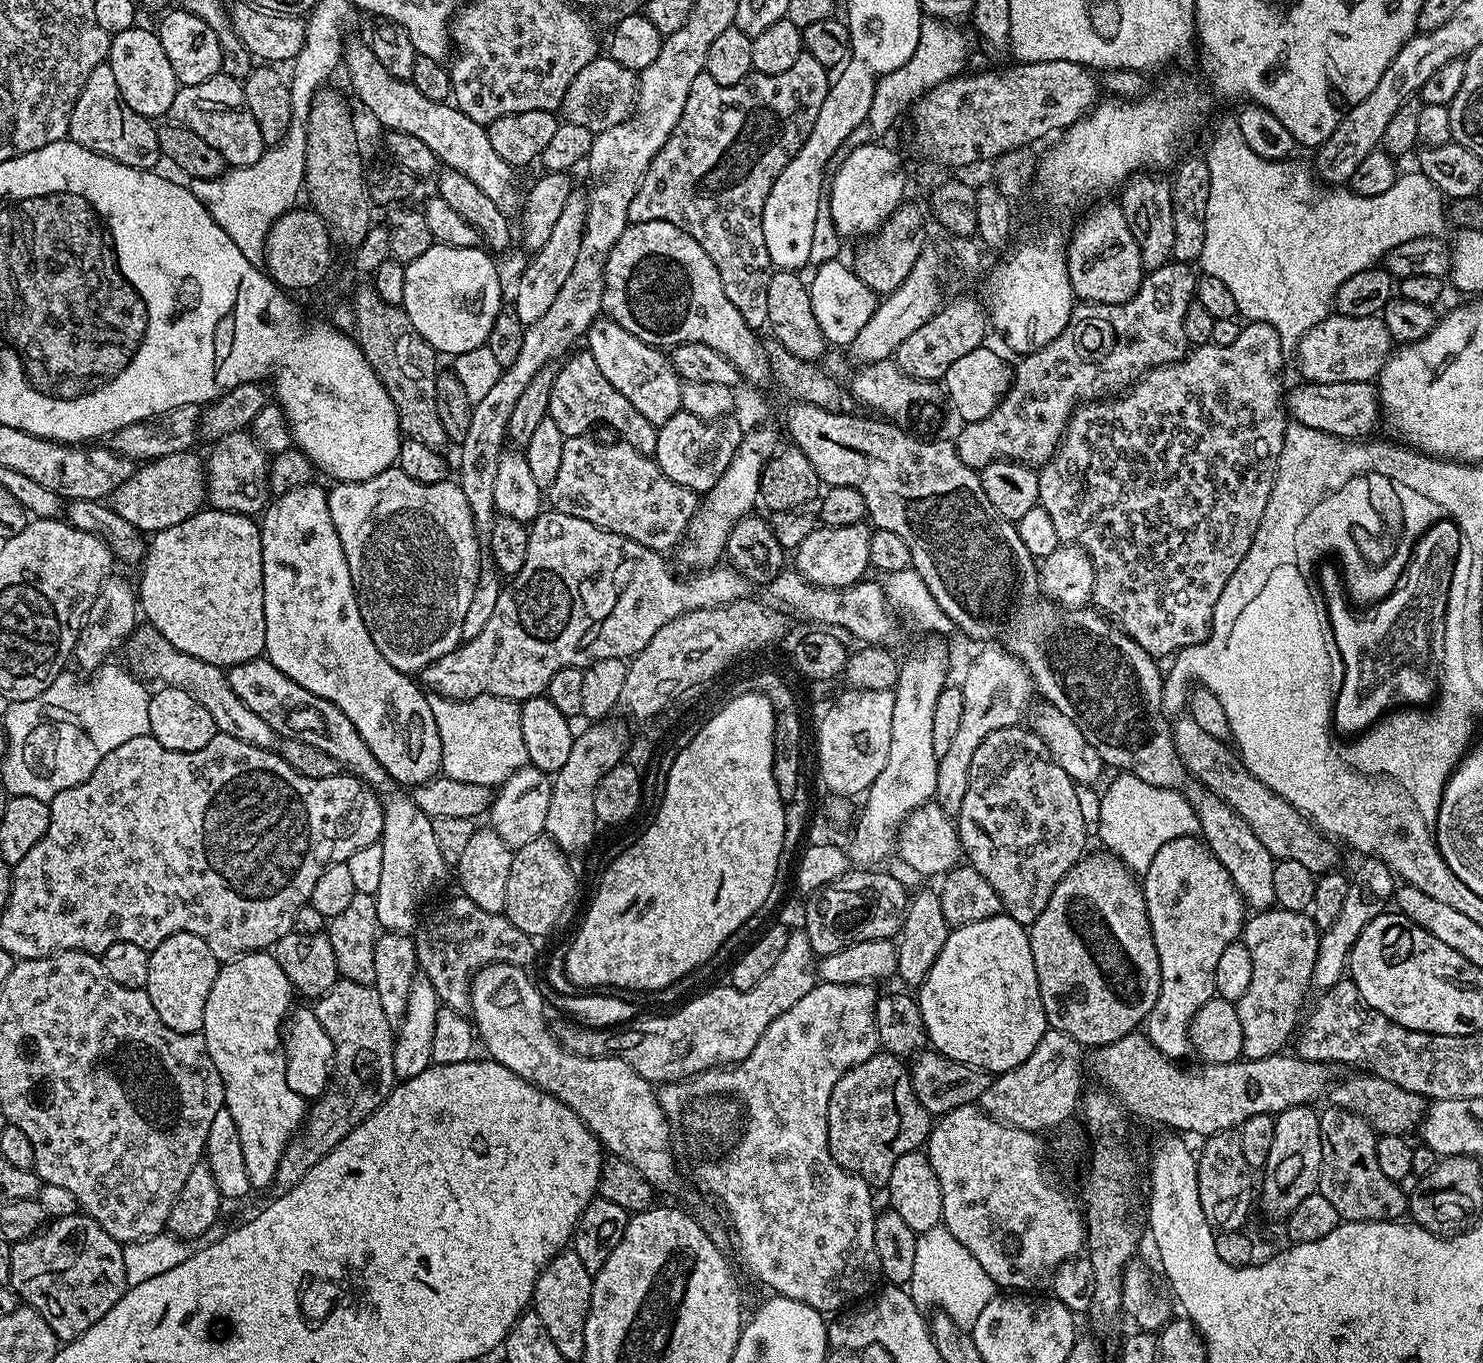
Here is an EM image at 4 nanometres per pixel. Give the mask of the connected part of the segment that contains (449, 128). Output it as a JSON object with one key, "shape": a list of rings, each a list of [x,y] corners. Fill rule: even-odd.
{"shape":[[[349,43],[344,49],[342,68],[348,71],[348,80],[357,98],[364,103],[365,110],[381,124],[381,129],[411,134],[430,146],[444,168],[453,168],[466,174],[466,178],[470,178],[470,182],[474,182],[474,186],[478,186],[486,198],[492,199],[494,206],[498,206],[504,216],[512,218],[515,212],[517,215],[521,211],[522,192],[516,189],[512,181],[514,169],[511,164],[502,162],[494,146],[490,146],[485,125],[474,122],[474,118],[467,116],[455,103],[430,102],[430,98],[425,98],[411,82],[394,78],[394,74],[390,74],[390,70],[386,70],[386,66],[374,58],[371,43]]]}

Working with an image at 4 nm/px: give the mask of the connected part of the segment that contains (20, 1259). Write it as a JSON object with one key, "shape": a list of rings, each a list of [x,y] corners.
{"shape":[[[87,1214],[53,1219],[36,1235],[15,1241],[8,1284],[27,1307],[46,1318],[60,1342],[86,1334],[129,1289],[120,1241]]]}

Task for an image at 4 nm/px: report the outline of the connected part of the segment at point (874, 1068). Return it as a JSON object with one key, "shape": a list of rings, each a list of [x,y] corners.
{"shape":[[[883,1050],[854,1066],[830,1094],[828,1145],[838,1166],[858,1174],[869,1186],[887,1185],[894,1162],[902,1154],[923,1149],[932,1131],[933,1117],[914,1094],[911,1071],[905,1061]]]}

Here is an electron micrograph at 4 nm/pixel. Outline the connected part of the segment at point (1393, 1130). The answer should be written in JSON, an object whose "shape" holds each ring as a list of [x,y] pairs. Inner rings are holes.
{"shape":[[[1356,1070],[1353,1076],[1340,1080],[1331,1085],[1331,1103],[1338,1108],[1345,1108],[1358,1118],[1362,1118],[1370,1127],[1382,1136],[1404,1136],[1415,1129],[1424,1119],[1426,1111],[1425,1097],[1414,1094],[1410,1090],[1402,1090],[1395,1079],[1387,1080],[1384,1074],[1373,1074],[1368,1070]]]}

